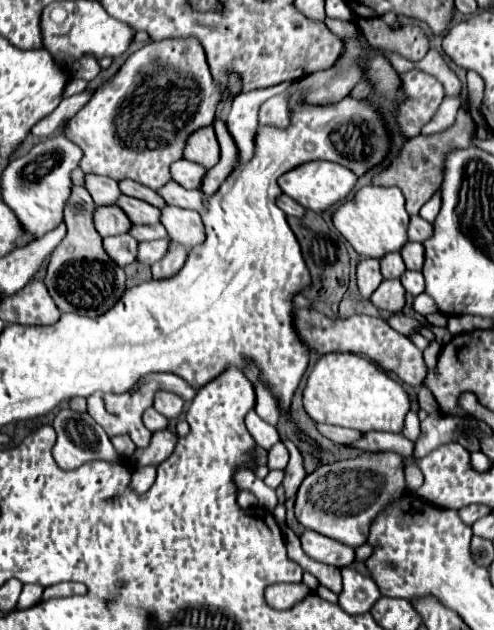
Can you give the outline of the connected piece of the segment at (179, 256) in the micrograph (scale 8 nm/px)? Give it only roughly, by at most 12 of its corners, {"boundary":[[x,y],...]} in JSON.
{"boundary":[[181,244],[169,248],[169,256],[153,264],[153,280],[175,276],[187,260]]}

